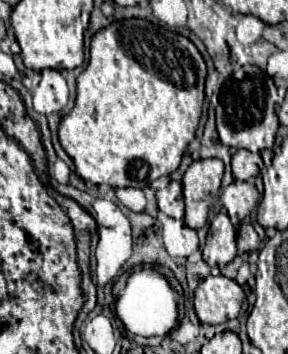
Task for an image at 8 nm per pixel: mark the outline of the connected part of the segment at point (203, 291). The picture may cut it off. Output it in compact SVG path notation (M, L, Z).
M207 276L195 290L195 312L203 324L233 320L243 304L243 288L227 276Z

